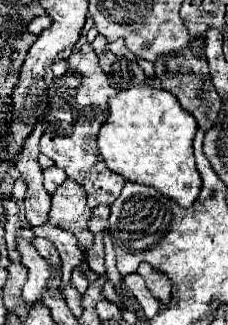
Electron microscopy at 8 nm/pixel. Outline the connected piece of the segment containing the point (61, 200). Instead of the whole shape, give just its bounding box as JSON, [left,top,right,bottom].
[48,179,94,251]

